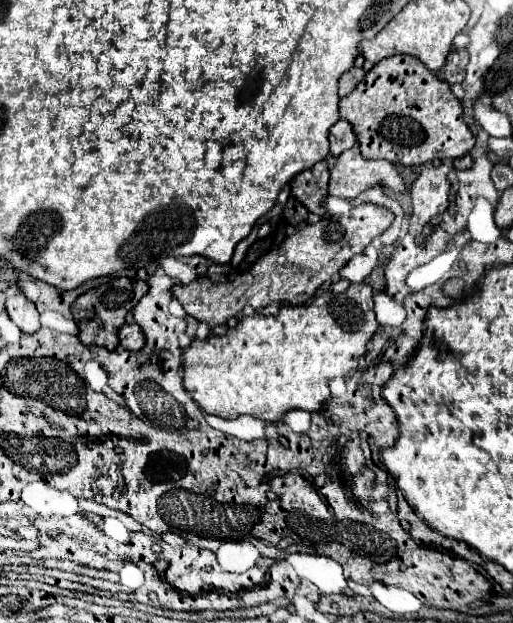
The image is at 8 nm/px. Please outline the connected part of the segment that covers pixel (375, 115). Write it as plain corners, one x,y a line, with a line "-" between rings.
389,56
377,62
355,86
355,90
341,98
339,114
353,126
363,158
387,160
395,166
419,166
435,158
461,158
475,144
471,130
463,122
461,102
451,94
449,84
439,80
413,56

